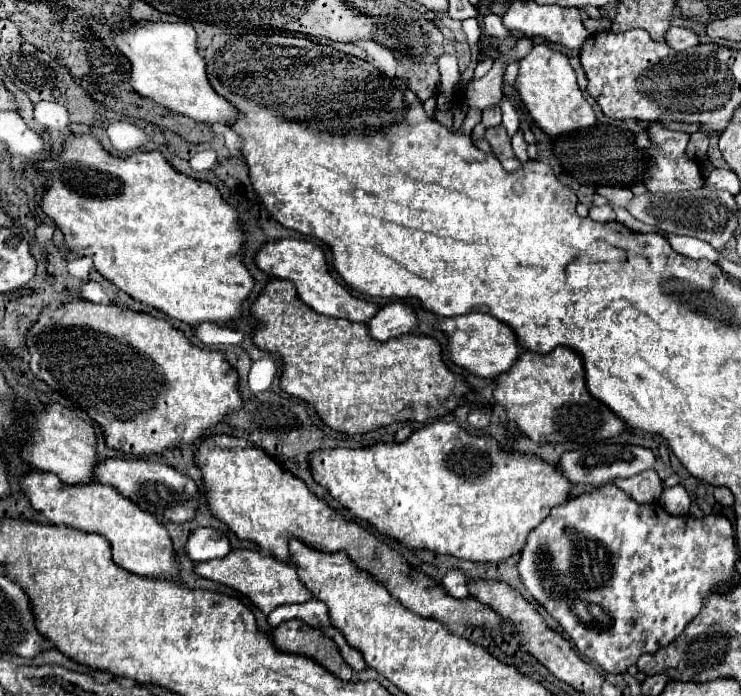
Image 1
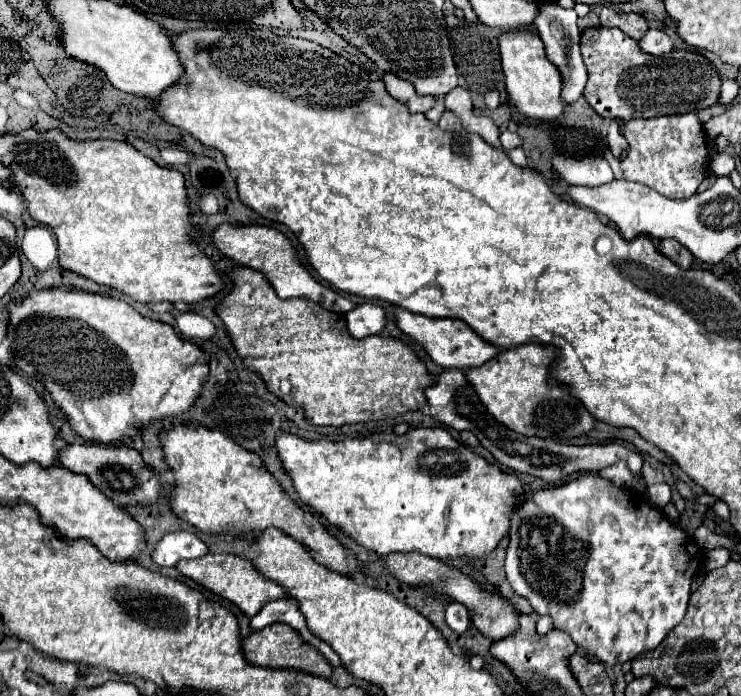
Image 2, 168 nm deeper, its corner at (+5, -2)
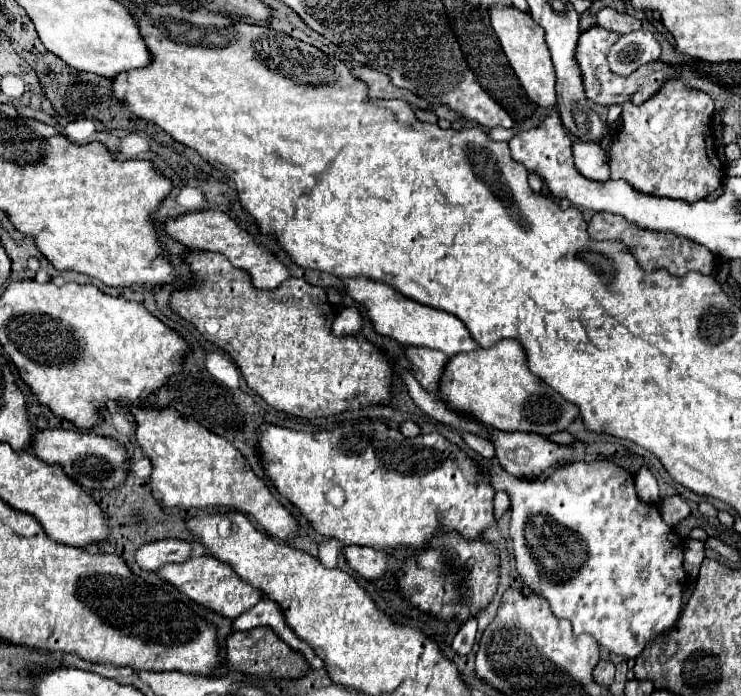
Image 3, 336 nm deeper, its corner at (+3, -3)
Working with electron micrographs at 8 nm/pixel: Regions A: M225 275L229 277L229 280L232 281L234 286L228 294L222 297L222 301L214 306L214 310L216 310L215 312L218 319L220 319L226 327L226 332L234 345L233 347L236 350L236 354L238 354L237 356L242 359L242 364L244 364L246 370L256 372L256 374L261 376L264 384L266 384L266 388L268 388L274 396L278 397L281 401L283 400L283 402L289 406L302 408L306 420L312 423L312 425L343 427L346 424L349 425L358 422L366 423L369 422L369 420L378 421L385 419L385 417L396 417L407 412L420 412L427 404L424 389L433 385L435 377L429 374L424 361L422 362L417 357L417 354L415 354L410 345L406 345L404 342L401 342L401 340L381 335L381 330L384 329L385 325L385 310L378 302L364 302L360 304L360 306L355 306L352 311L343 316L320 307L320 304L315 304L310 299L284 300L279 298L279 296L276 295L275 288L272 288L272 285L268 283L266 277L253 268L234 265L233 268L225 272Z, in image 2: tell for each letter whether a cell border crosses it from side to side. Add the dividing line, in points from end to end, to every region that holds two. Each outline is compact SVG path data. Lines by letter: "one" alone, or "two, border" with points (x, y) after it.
A: two, border (344, 316), (345, 328), (353, 336), (362, 338), (368, 335), (380, 335)

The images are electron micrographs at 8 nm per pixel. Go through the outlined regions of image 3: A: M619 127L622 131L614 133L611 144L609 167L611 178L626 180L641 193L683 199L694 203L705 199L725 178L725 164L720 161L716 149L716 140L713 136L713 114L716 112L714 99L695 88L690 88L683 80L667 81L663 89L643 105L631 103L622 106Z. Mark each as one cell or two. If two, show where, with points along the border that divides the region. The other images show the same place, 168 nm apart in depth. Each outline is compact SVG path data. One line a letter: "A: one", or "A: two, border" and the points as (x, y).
A: one

